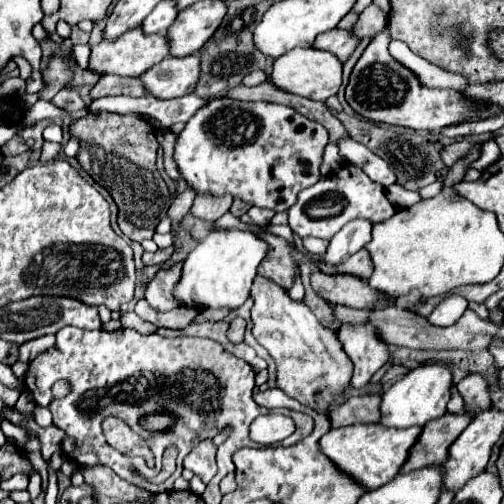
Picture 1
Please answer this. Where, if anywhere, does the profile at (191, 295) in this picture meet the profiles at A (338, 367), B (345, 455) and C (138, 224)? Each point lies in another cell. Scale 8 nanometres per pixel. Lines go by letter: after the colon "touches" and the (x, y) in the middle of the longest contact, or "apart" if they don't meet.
A: touches (251, 285)
B: apart
C: apart

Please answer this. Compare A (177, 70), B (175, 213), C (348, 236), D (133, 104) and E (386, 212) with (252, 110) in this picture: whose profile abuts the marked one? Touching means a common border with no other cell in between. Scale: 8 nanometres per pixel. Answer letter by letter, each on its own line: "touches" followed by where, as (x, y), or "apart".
A: apart
B: touches (192, 187)
C: apart
D: touches (198, 110)
E: touches (300, 192)

